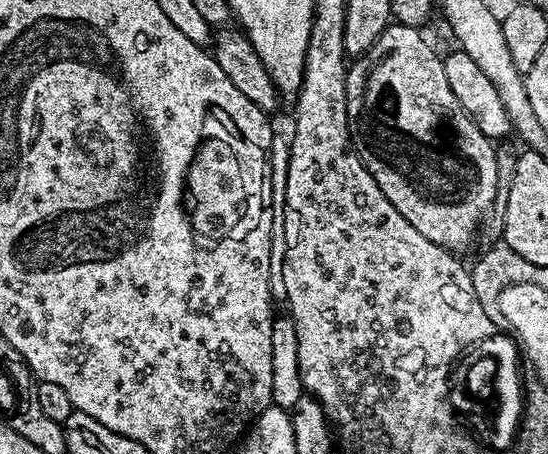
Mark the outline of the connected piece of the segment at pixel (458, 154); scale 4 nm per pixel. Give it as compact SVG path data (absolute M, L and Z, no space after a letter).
M393 22L376 39L374 46L370 46L370 50L349 67L348 85L346 86L348 129L352 135L353 148L360 153L360 158L368 173L374 178L374 182L378 182L378 190L382 190L382 194L386 194L386 198L390 198L394 210L398 210L398 214L402 214L402 218L406 218L406 222L410 222L410 226L414 226L414 230L418 230L418 234L422 234L422 238L430 238L430 242L448 249L453 254L460 254L463 248L471 246L472 239L475 238L476 231L480 228L479 220L487 214L488 207L491 209L496 203L496 183L500 181L496 169L496 148L493 141L484 137L482 130L478 130L476 123L462 110L458 98L454 98L454 90L450 90L450 82L446 82L446 70L441 53L436 53L424 41L424 34L419 28L411 28L405 24Z

